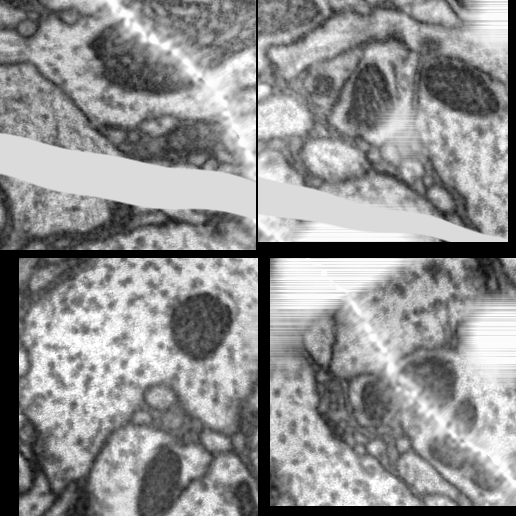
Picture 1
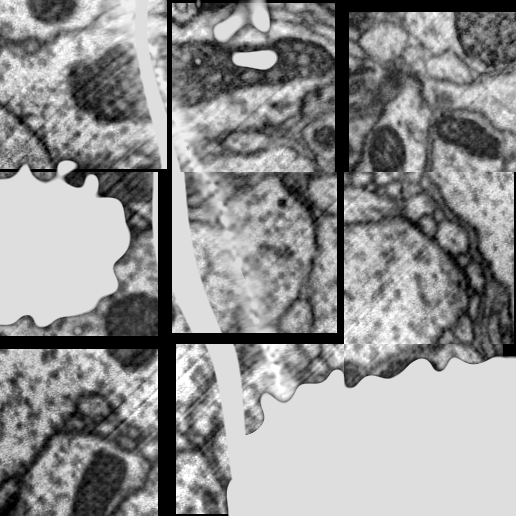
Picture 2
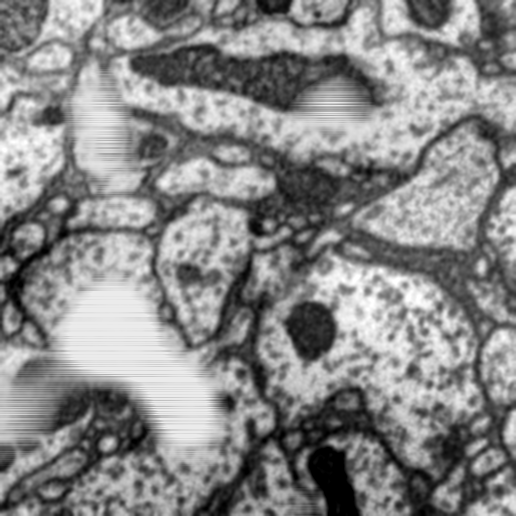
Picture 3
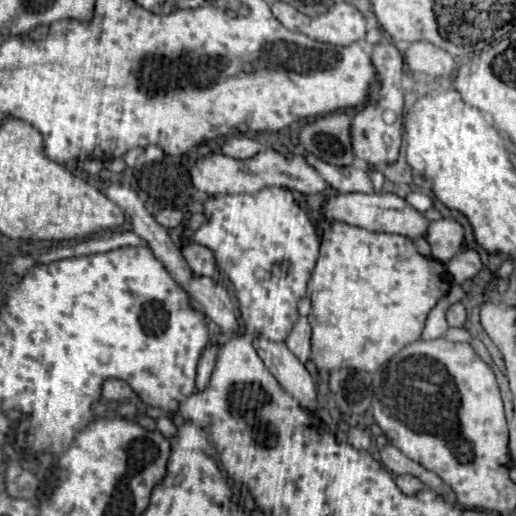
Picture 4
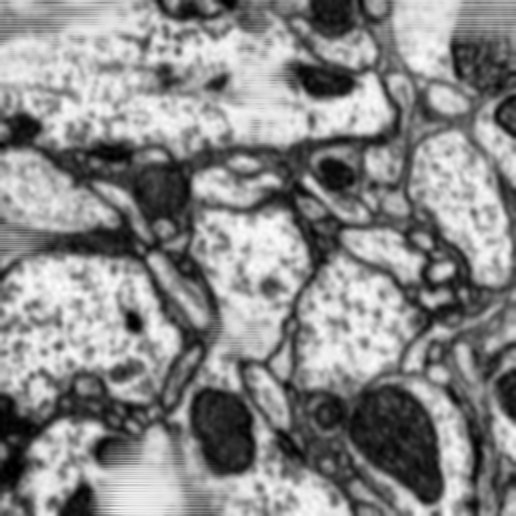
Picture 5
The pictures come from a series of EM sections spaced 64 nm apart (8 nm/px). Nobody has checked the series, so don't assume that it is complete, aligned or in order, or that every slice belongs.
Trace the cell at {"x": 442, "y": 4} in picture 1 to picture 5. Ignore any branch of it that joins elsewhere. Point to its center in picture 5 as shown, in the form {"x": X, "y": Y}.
{"x": 446, "y": 101}

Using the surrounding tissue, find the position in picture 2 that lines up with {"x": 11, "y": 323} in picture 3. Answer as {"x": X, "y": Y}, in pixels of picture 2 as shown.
{"x": 463, "y": 326}

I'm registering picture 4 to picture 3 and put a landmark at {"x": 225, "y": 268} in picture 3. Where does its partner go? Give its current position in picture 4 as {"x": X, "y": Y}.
{"x": 243, "y": 261}

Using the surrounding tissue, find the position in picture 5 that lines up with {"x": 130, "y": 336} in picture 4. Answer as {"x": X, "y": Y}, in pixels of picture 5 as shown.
{"x": 109, "y": 335}

